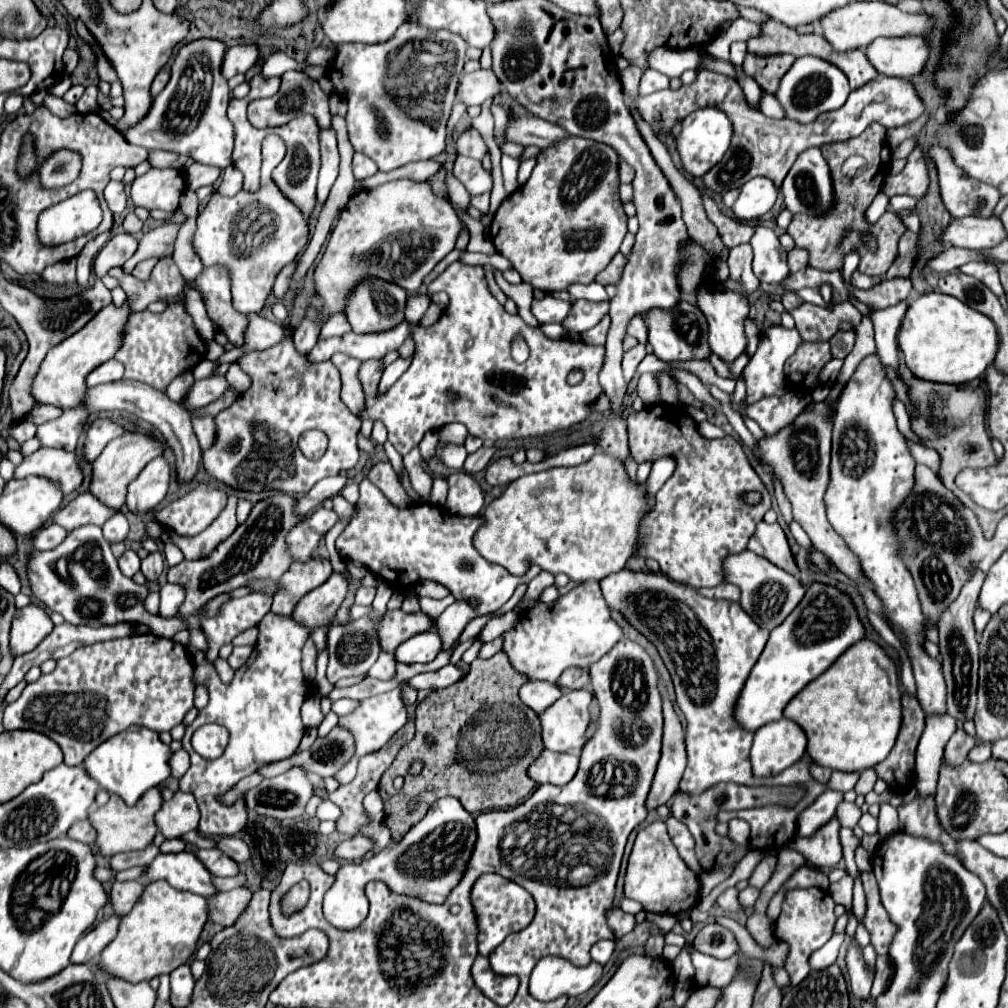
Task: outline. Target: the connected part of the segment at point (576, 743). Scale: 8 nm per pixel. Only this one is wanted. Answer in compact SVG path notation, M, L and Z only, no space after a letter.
M578 689L578 691L568 691L564 693L558 701L554 701L544 713L540 713L542 719L542 739L544 747L550 751L560 751L560 753L578 753L582 751L586 743L586 729L590 723L590 703L594 701L594 695L590 689Z

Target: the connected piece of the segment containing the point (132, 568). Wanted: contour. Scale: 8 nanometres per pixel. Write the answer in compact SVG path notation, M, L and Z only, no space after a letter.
M124 551L124 555L118 559L118 567L126 577L132 577L140 569L140 559L136 551Z

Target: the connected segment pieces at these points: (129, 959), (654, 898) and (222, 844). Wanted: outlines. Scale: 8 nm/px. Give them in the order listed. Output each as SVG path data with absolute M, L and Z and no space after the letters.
M154 881L146 885L134 909L122 917L116 939L100 953L100 967L130 983L150 981L162 973L172 973L176 967L188 963L196 953L206 919L208 907L204 897L176 891L164 881Z
M654 821L638 831L626 869L624 893L628 899L642 903L646 911L674 915L696 903L698 887L698 877L684 865L684 861L678 857L676 847L670 843L664 821Z
M220 837L218 839L218 849L230 855L236 863L246 863L250 861L250 847L236 837Z

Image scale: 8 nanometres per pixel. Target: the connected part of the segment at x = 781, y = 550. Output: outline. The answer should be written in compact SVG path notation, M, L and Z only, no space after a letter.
M762 521L748 542L748 550L768 559L770 563L774 563L776 567L781 567L791 575L798 577L800 573L792 549L788 545L788 539L778 523L768 525L766 521Z

